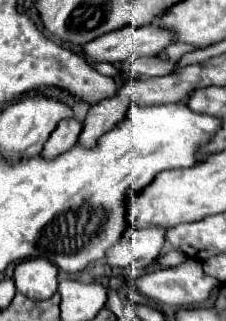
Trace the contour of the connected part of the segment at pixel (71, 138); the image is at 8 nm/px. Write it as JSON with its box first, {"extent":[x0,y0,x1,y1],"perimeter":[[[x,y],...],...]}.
{"extent":[41,117,83,159],"perimeter":[[[73,117],[73,119],[59,121],[57,129],[51,133],[49,141],[45,143],[41,155],[47,157],[47,159],[53,159],[55,155],[65,153],[67,149],[71,149],[77,143],[77,139],[83,131],[81,125],[83,125],[83,117]]]}

